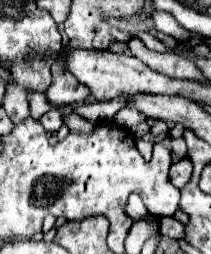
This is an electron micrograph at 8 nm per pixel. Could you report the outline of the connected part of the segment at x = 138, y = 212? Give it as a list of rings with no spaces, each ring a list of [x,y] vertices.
[[[132,194],[132,196],[128,198],[128,204],[126,204],[126,216],[128,216],[132,222],[144,220],[144,222],[150,222],[150,224],[158,224],[158,226],[160,226],[160,220],[162,220],[162,218],[150,214],[150,212],[146,210],[146,206],[140,204],[136,198],[138,198],[136,194]]]

